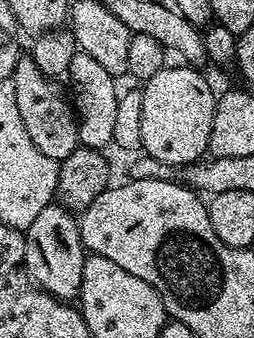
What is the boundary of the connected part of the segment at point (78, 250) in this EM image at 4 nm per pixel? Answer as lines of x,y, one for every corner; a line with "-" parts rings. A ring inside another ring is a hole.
57,203
48,204
23,232
24,271
29,279
48,295
61,301
72,301
79,296
82,269
86,252
80,236
80,224
73,212

